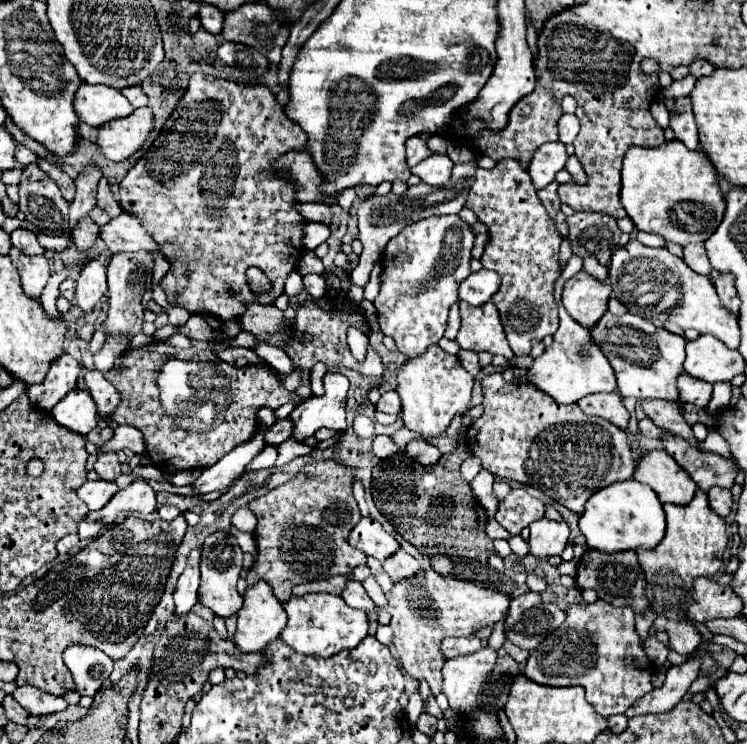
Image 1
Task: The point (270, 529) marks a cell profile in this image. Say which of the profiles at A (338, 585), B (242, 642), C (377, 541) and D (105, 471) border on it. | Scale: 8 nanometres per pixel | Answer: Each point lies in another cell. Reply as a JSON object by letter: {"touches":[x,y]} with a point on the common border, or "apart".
{"A":{"touches":[317,579]},"B":{"touches":[271,587]},"C":{"touches":[351,544]},"D":"apart"}

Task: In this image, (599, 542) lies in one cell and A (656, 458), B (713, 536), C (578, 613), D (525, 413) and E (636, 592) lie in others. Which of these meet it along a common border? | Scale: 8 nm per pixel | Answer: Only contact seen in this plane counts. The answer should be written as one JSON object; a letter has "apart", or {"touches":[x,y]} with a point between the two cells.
{"A":{"touches":[649,487]},"B":{"touches":[662,537]},"C":"apart","D":{"touches":[601,489]},"E":{"touches":[611,552]}}

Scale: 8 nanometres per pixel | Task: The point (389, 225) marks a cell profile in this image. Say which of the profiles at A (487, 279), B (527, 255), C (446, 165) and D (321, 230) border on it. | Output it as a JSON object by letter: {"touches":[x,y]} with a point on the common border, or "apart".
{"A":"apart","B":{"touches":[471,186]},"C":{"touches":[449,178]},"D":"apart"}

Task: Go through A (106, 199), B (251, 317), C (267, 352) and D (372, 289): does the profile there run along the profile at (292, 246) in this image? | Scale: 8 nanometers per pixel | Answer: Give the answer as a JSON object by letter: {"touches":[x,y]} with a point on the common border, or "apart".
{"A":{"touches":[119,205]},"B":{"touches":[252,303]},"C":"apart","D":"apart"}

